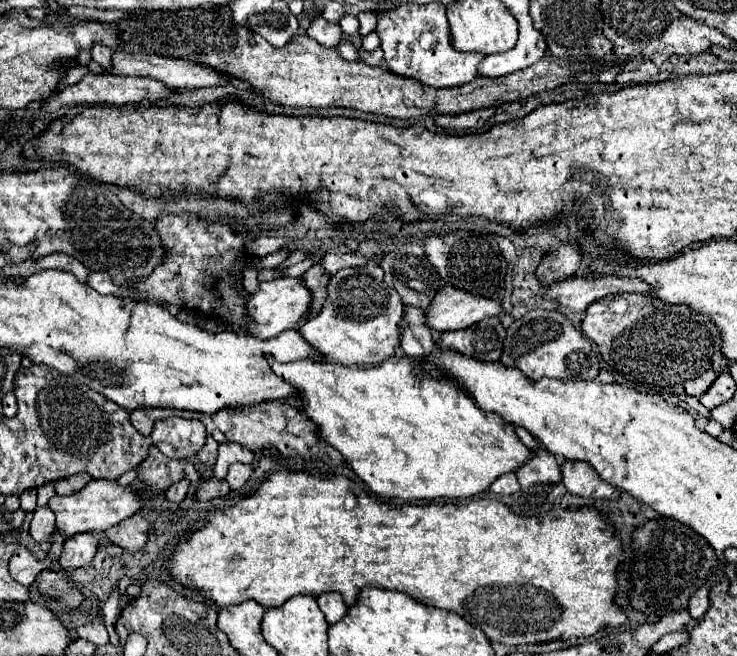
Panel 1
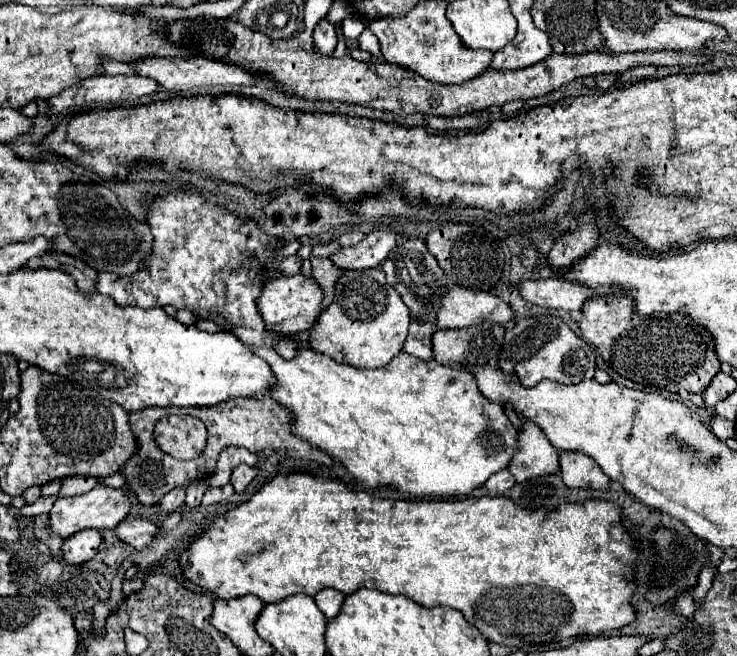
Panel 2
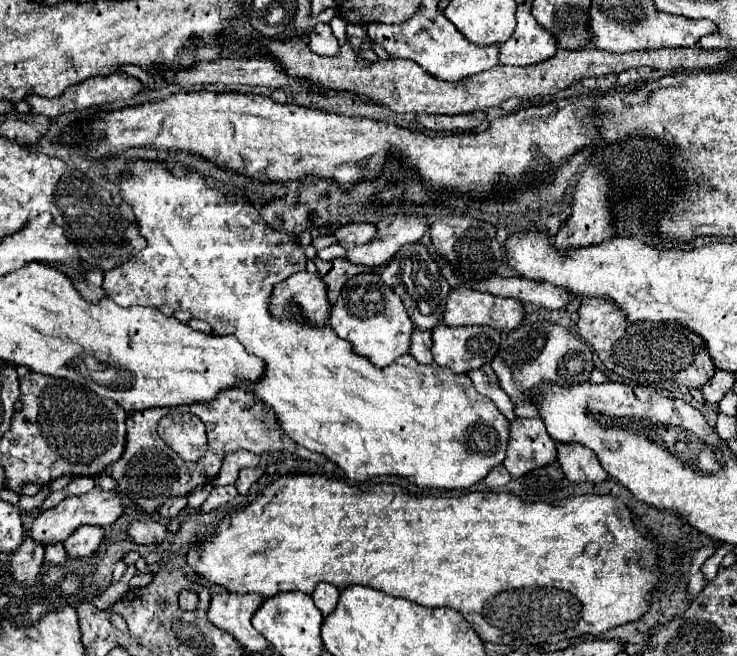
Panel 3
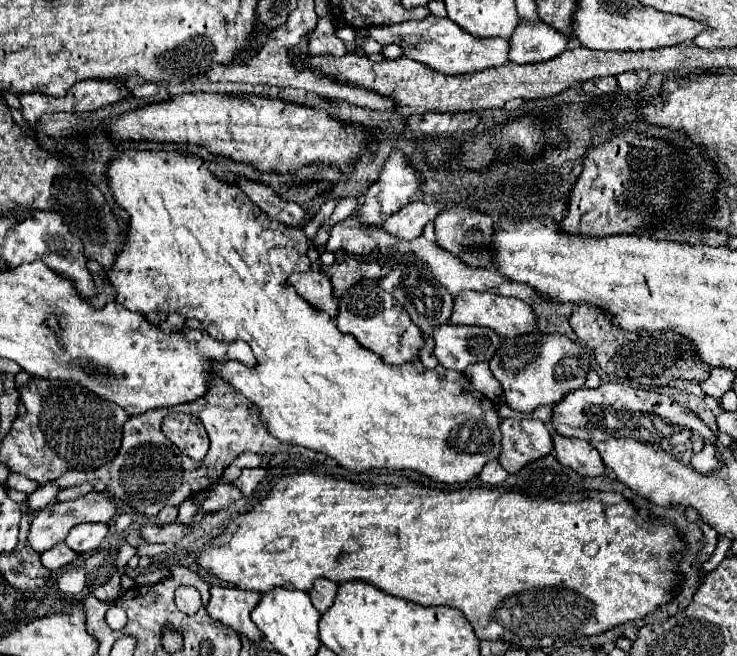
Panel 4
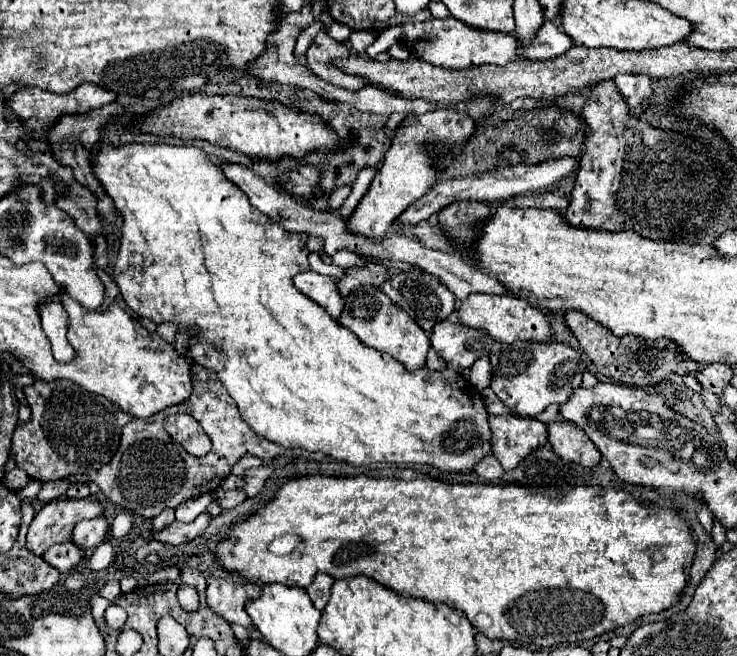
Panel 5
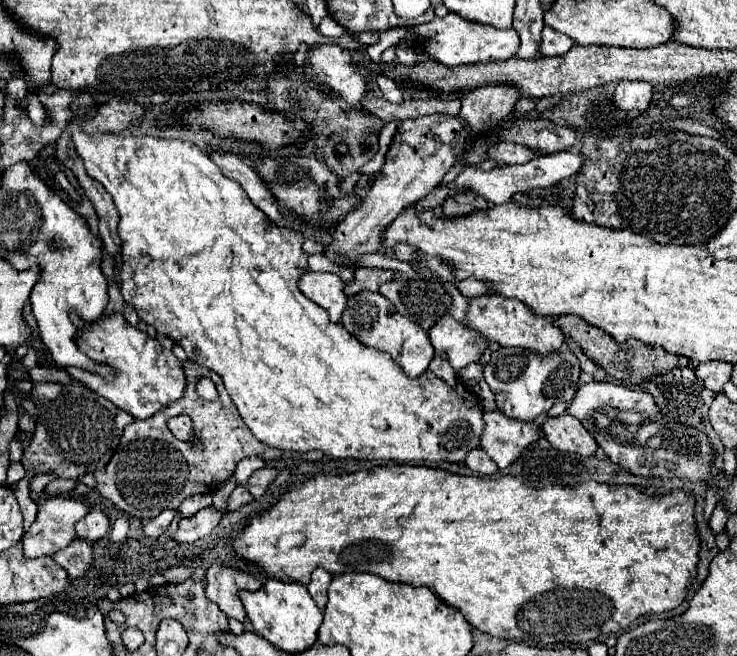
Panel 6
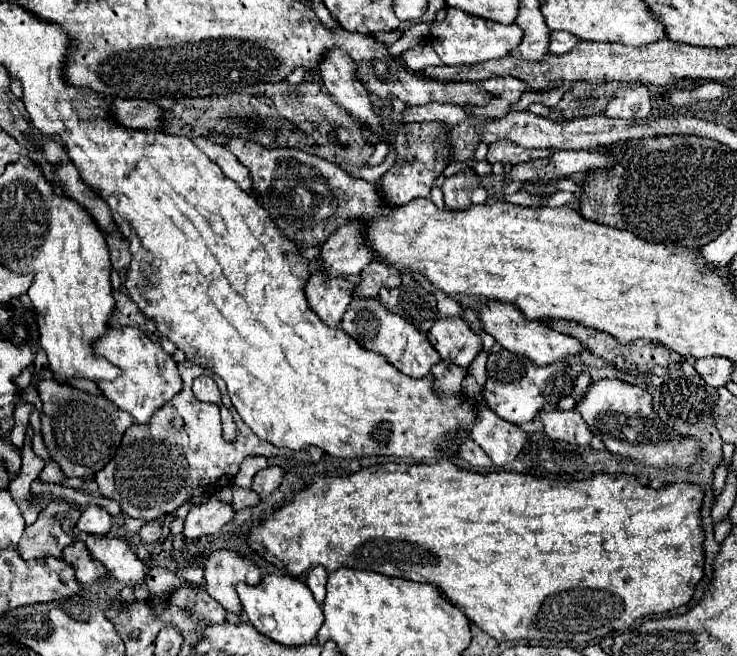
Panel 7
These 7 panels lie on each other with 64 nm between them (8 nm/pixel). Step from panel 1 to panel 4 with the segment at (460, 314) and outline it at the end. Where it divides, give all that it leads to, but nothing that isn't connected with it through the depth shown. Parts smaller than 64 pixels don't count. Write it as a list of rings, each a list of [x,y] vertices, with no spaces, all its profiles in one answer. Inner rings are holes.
[[[466,290],[454,296],[454,308],[450,314],[450,322],[468,324],[468,326],[486,326],[486,328],[492,328],[502,338],[514,338],[514,336],[520,336],[536,328],[536,316],[524,300],[504,298],[504,296],[490,294],[490,292],[472,292],[472,290]]]

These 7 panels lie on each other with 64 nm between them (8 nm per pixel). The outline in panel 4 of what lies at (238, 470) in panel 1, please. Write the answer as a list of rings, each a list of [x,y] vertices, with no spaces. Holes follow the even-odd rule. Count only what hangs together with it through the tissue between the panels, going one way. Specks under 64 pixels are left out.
[[[246,468],[246,470],[242,470],[242,474],[240,474],[240,490],[242,490],[242,494],[250,496],[264,476],[266,476],[264,468]]]

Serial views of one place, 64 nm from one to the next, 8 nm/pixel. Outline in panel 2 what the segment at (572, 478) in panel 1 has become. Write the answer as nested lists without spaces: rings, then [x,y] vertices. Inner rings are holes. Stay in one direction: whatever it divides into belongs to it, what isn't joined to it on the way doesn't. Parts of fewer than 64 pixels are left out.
[[[576,452],[560,454],[560,476],[568,488],[610,490],[610,480],[600,472],[600,466],[594,460],[588,460],[588,456]]]

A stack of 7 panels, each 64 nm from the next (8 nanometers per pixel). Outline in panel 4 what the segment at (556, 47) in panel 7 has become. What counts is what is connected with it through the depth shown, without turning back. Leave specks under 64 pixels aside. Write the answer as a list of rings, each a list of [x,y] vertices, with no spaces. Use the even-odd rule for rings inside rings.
[[[520,20],[510,38],[508,60],[514,64],[544,62],[568,48],[568,38],[540,20]]]

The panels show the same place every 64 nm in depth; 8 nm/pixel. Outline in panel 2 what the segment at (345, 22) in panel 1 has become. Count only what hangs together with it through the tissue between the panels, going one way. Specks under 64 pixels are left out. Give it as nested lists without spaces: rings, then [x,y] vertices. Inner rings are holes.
[[[350,15],[342,22],[343,34],[345,38],[356,38],[356,34],[361,34],[366,28],[358,15]]]

